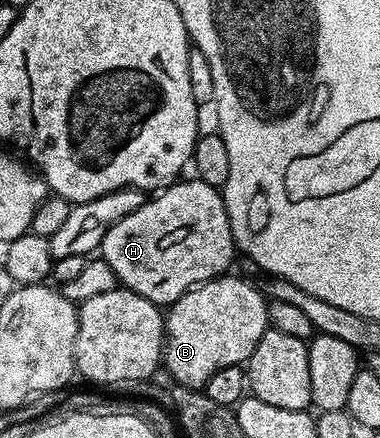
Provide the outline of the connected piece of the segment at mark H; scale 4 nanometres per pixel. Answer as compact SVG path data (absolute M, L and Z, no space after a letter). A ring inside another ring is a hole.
M178 175L163 187L137 197L99 235L95 249L115 271L118 282L131 291L150 299L171 296L181 285L222 268L225 248L230 248L229 232L223 219L221 200L214 186L203 183L192 175Z

